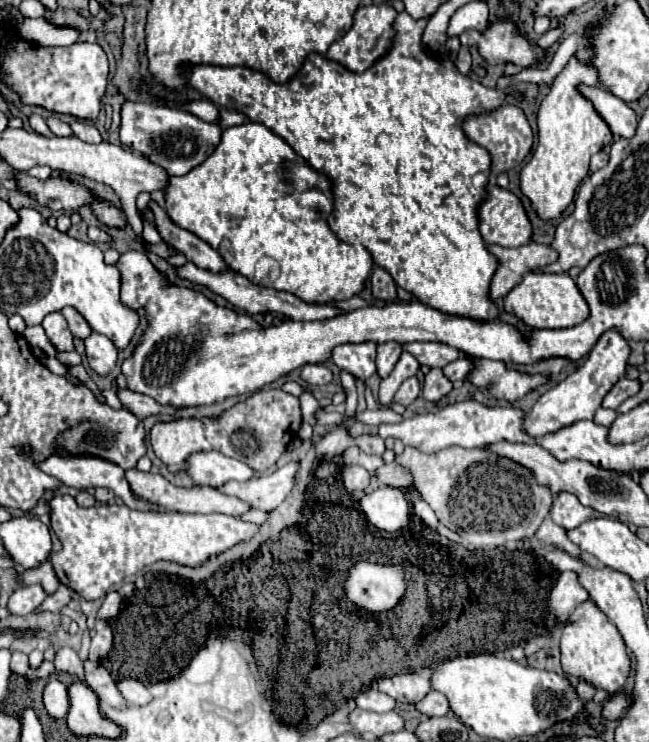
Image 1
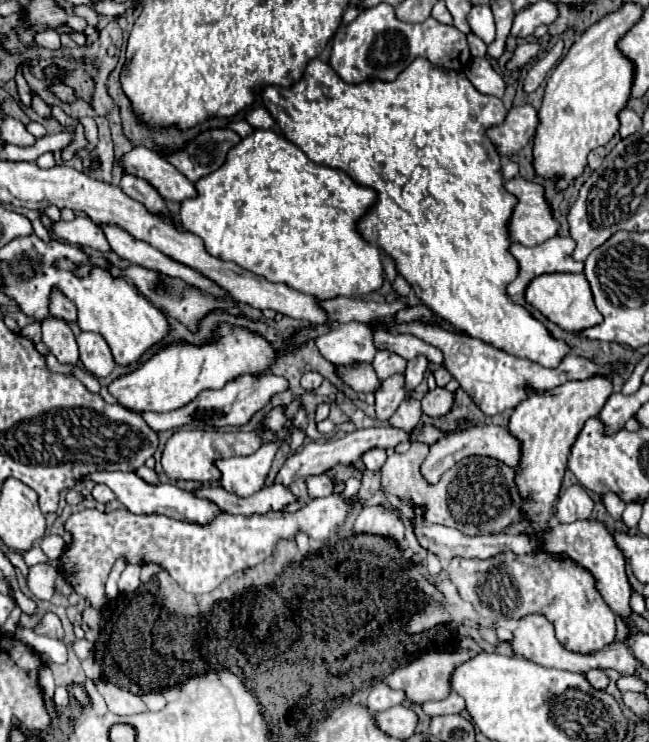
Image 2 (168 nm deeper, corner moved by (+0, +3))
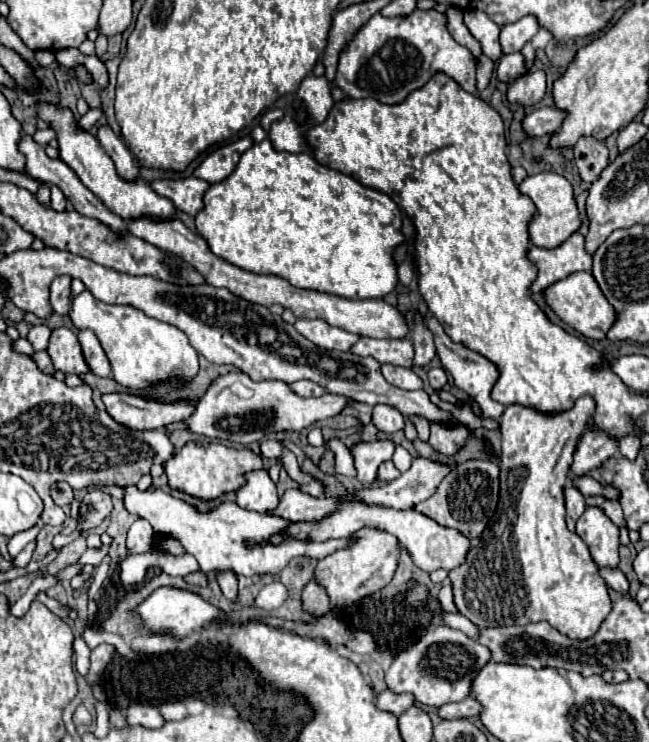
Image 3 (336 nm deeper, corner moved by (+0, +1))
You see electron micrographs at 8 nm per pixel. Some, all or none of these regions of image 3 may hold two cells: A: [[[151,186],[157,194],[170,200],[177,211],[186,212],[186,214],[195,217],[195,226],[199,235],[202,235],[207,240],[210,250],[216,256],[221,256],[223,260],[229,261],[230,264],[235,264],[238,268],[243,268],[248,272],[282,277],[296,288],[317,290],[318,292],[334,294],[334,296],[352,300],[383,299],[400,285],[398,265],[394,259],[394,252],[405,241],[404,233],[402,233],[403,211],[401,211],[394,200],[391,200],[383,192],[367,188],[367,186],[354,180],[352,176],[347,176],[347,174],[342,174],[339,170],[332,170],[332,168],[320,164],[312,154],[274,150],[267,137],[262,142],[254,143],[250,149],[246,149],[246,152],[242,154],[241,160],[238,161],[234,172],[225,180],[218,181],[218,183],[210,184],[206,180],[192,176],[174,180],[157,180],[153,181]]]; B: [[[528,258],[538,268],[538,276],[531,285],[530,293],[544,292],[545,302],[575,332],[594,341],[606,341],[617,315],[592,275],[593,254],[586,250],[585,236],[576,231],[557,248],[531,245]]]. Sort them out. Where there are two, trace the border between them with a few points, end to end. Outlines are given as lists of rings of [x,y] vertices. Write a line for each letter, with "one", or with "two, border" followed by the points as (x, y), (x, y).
A: two, border (211, 184), (204, 192), (202, 198), (203, 207), (196, 216)
B: two, border (590, 271), (574, 271), (552, 283), (545, 292)

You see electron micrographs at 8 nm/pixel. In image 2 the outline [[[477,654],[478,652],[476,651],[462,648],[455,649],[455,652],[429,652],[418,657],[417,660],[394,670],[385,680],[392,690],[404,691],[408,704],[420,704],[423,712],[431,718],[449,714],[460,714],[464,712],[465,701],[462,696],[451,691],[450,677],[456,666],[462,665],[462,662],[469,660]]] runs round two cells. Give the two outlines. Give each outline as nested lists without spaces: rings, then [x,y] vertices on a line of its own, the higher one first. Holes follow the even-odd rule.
[[[462,648],[455,649],[455,652],[429,652],[418,657],[417,660],[394,670],[385,680],[392,690],[404,691],[408,704],[421,705],[429,701],[443,700],[451,692],[449,682],[454,668],[462,665],[462,662],[469,660],[477,654],[478,652],[476,651]]]
[[[451,691],[443,700],[429,701],[421,704],[421,707],[423,712],[428,716],[435,718],[436,716],[460,714],[461,712],[464,712],[465,701],[462,696]]]

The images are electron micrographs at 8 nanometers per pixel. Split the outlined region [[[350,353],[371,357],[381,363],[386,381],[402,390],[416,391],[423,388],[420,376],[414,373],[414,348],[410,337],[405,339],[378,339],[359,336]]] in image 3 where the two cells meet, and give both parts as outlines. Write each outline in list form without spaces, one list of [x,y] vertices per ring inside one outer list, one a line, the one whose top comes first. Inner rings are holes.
[[[359,336],[349,351],[356,356],[375,358],[381,364],[413,367],[414,348],[410,337],[405,339],[378,339]]]
[[[381,364],[381,371],[386,381],[402,390],[416,391],[423,388],[420,376],[412,368],[394,366],[394,364]]]

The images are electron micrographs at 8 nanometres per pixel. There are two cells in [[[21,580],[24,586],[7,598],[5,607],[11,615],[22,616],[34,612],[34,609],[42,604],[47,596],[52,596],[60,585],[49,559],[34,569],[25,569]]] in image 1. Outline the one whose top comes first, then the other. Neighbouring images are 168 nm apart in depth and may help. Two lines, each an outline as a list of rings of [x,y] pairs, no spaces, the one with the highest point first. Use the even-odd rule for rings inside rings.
[[[46,559],[38,567],[34,567],[34,569],[25,569],[21,580],[24,586],[40,585],[42,590],[47,593],[47,596],[52,596],[60,585],[60,580],[56,576],[49,559]]]
[[[40,585],[23,586],[7,598],[5,607],[11,615],[28,615],[34,612],[34,609],[46,598],[47,593]]]

